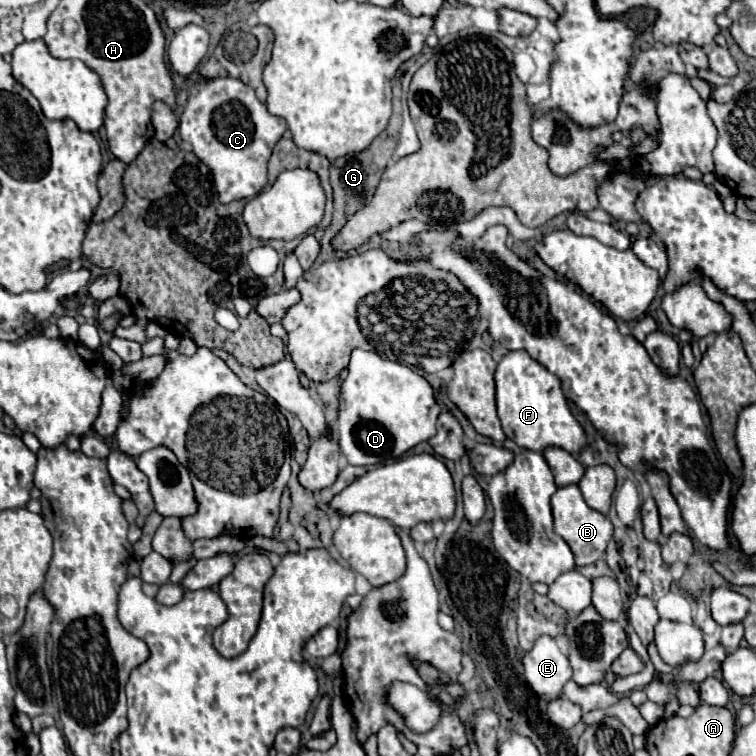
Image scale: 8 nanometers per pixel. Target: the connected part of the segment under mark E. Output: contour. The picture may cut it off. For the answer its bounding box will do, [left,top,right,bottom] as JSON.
[522,637,572,701]

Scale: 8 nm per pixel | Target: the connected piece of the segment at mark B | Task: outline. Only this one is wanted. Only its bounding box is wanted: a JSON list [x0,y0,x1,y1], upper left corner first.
[552,485,612,567]

